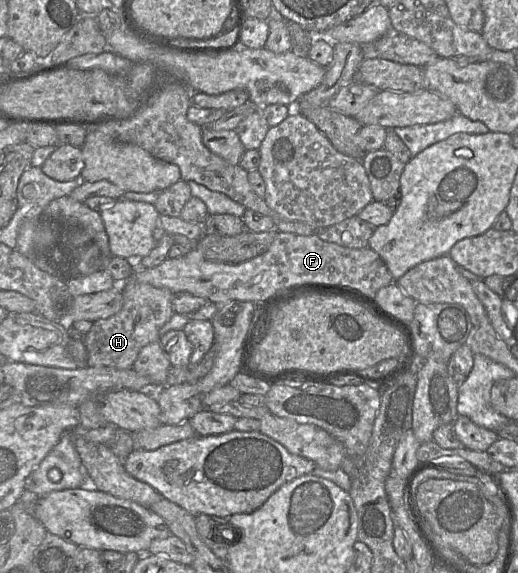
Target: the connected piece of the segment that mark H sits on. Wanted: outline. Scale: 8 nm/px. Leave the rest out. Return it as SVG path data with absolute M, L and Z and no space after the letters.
M134 273L125 283L121 283L121 287L121 311L110 318L93 322L91 330L85 336L87 366L133 368L140 350L147 344L160 340L160 329L174 314L172 291L139 283L134 279Z

